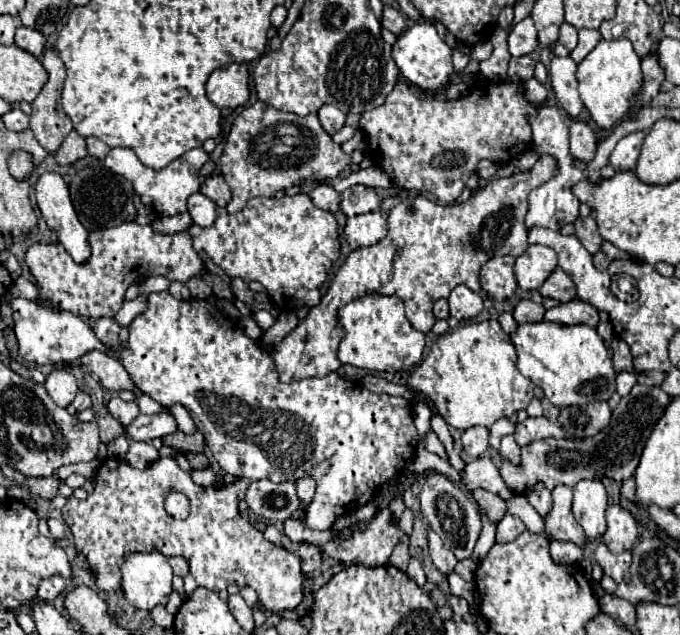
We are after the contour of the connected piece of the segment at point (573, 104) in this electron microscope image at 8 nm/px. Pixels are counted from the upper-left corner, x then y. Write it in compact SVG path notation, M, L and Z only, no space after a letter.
M554 57L552 69L548 69L552 89L556 93L558 103L570 117L580 117L582 101L578 95L578 81L576 81L576 63L572 57Z

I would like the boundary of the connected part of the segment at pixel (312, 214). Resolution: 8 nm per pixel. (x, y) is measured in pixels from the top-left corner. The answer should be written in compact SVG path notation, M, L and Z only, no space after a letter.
M306 193L272 199L254 197L236 215L222 211L212 227L192 225L190 235L194 249L206 251L230 277L240 277L244 283L260 281L280 311L316 307L322 297L320 285L340 257L334 215L318 209Z

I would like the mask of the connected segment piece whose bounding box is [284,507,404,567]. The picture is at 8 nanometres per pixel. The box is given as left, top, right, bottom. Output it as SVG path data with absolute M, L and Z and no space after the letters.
M386 507L386 509L380 509L378 515L360 531L356 529L350 537L346 539L338 539L332 529L328 531L310 531L304 521L300 519L288 519L284 521L284 533L290 537L290 541L296 541L296 543L312 543L312 545L318 545L326 555L330 555L332 559L340 561L340 563L362 563L362 565L370 565L370 567L378 567L378 565L386 565L388 563L388 557L392 553L392 549L402 541L404 537L404 531L400 529L396 517L392 515L392 511Z

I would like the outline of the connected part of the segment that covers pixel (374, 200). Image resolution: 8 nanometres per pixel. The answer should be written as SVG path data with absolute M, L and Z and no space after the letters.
M352 185L342 193L340 207L348 217L354 217L360 213L372 213L380 209L380 197L376 195L374 189L366 185Z

